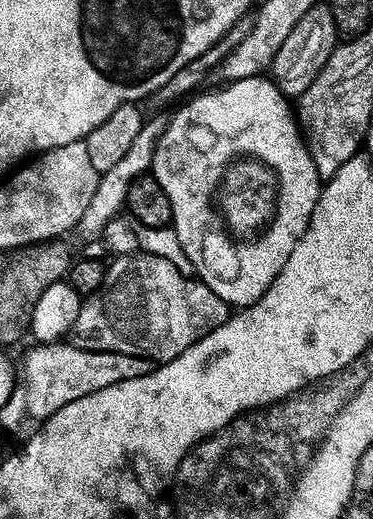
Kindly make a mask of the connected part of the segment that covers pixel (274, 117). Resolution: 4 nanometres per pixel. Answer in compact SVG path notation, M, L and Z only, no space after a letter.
M257 76L238 79L222 86L224 87L221 90L212 90L209 94L202 95L201 98L189 97L183 103L185 106L171 115L165 134L157 142L150 173L158 180L158 184L170 200L172 226L182 244L182 252L186 252L190 260L195 277L206 283L223 302L228 303L229 307L243 308L252 306L267 292L270 284L274 284L278 272L282 272L286 260L290 260L290 252L294 252L294 244L298 244L300 237L308 230L310 216L314 212L317 200L320 199L322 180L314 168L314 162L310 160L308 145L304 143L304 136L300 132L293 107L289 99L277 89L271 77Z

